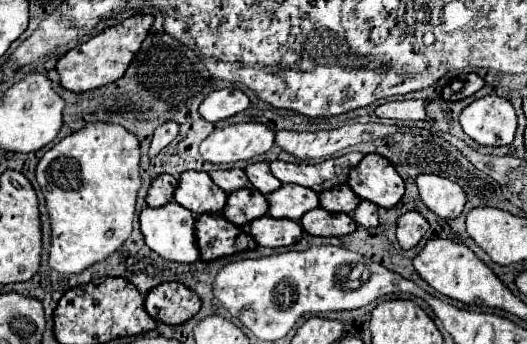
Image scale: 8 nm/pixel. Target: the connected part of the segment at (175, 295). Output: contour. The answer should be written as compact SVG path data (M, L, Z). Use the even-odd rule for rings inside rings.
M162 283L148 293L144 307L152 319L166 325L180 325L198 313L202 301L182 283Z

